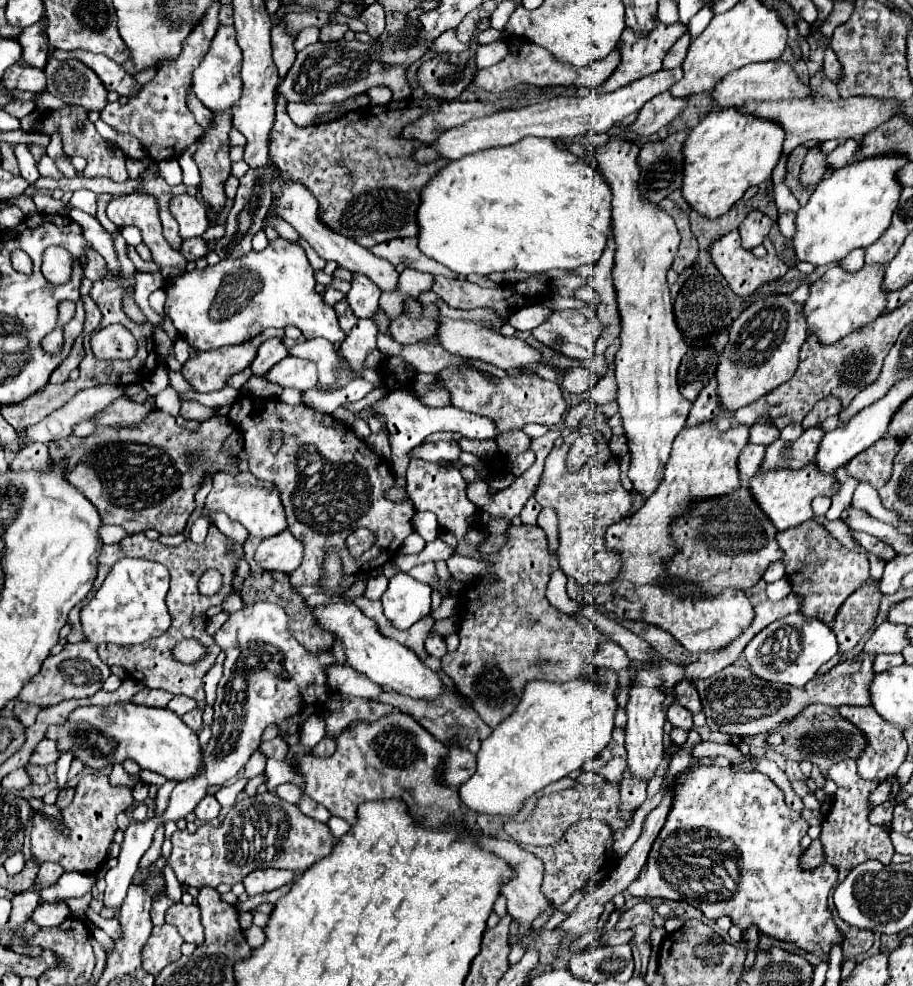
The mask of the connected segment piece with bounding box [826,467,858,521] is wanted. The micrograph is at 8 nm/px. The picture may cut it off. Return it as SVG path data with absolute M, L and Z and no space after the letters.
M844 467L838 471L838 477L840 477L842 487L840 487L838 493L832 497L832 507L830 507L828 513L826 513L826 519L828 519L828 521L840 519L842 511L850 507L850 503L852 503L852 495L854 495L854 489L858 487L858 481L852 479L852 477L846 473Z

